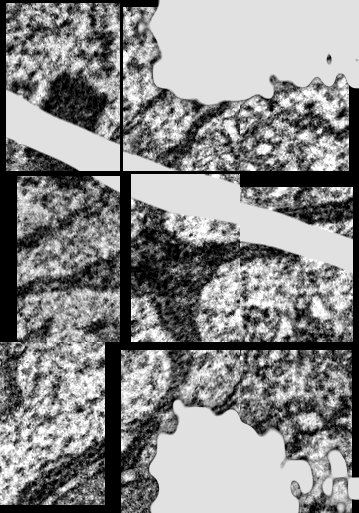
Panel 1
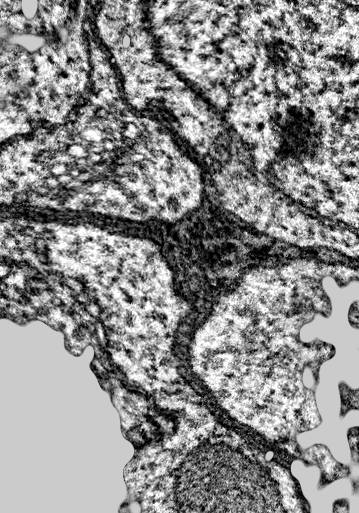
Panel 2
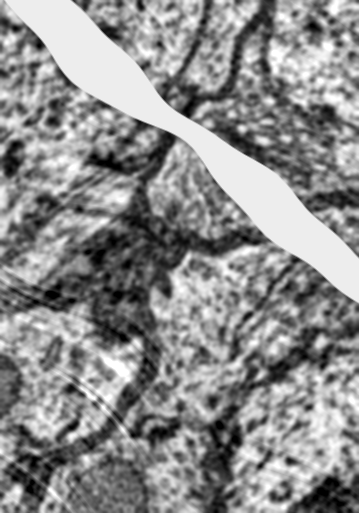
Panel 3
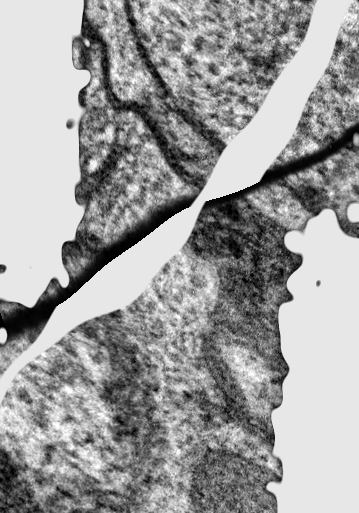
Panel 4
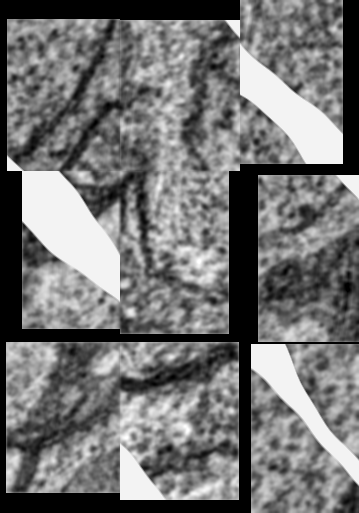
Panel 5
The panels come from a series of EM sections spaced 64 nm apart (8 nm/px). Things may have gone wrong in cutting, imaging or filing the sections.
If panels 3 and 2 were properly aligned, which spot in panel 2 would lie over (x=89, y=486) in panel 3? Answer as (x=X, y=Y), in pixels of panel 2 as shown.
(x=253, y=477)

